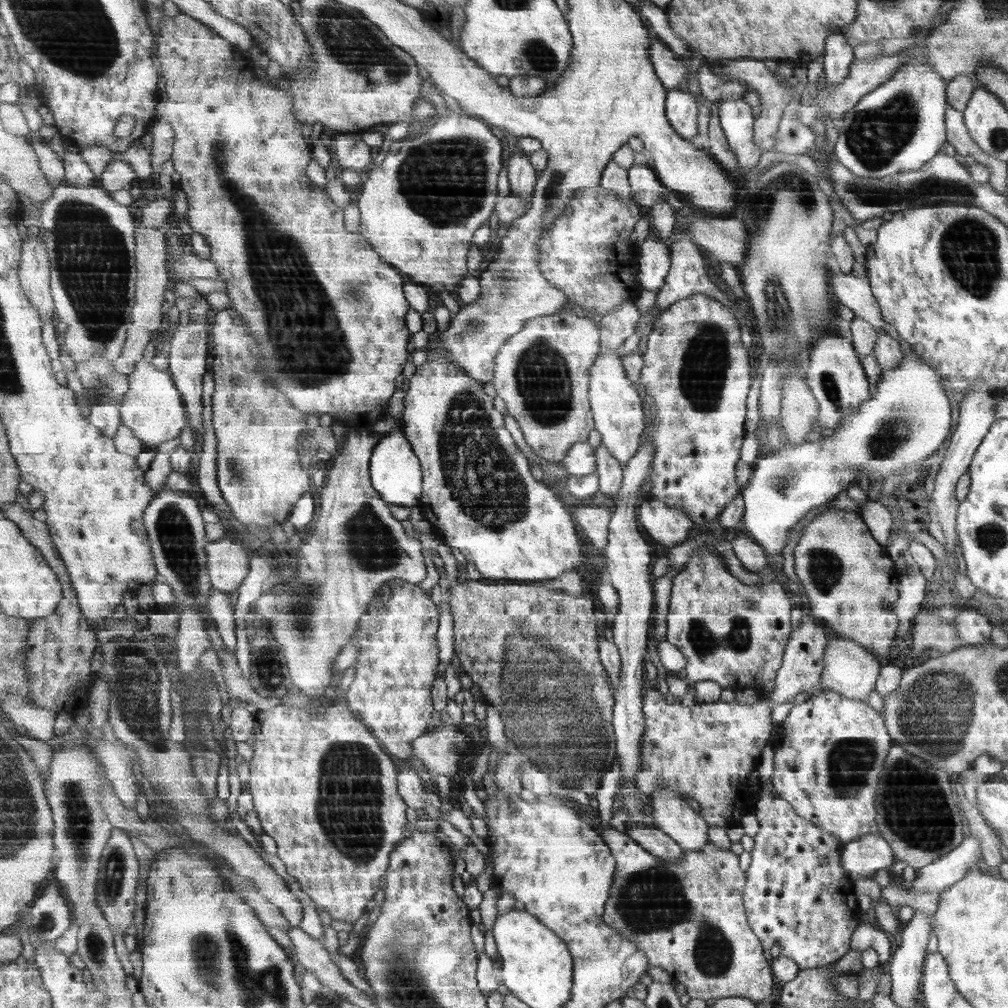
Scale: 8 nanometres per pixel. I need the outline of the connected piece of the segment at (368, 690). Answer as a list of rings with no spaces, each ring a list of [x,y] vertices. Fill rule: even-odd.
[[[404,581],[391,589],[388,601],[375,597],[368,606],[368,613],[361,617],[359,630],[352,640],[359,648],[359,658],[354,664],[354,681],[347,694],[347,705],[369,726],[377,740],[389,754],[408,761],[414,757],[413,741],[423,736],[431,727],[433,708],[432,688],[439,674],[440,646],[437,633],[441,613],[436,602],[421,585]]]

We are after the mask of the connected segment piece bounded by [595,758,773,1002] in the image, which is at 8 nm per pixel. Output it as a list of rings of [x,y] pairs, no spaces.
[[[616,758],[612,769],[595,793],[603,825],[601,835],[611,848],[618,864],[603,922],[617,928],[621,935],[637,943],[637,947],[641,947],[648,955],[651,966],[663,969],[674,982],[685,986],[691,999],[743,997],[759,1002],[767,998],[773,988],[771,970],[769,962],[762,957],[761,944],[745,922],[741,906],[745,874],[737,868],[737,856],[731,854],[729,849],[721,850],[711,842],[699,851],[684,851],[684,857],[676,863],[661,860],[645,850],[645,847],[628,835],[620,825],[618,792],[621,777],[622,766]]]

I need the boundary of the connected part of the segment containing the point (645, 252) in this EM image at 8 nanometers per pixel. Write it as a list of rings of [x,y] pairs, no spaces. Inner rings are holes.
[[[652,231],[639,247],[638,282],[642,288],[658,293],[671,270],[672,250]]]

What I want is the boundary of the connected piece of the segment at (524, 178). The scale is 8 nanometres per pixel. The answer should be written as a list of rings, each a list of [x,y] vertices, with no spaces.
[[[524,151],[515,153],[508,160],[508,173],[512,194],[529,202],[529,208],[538,183],[536,168],[531,164],[529,154]]]

